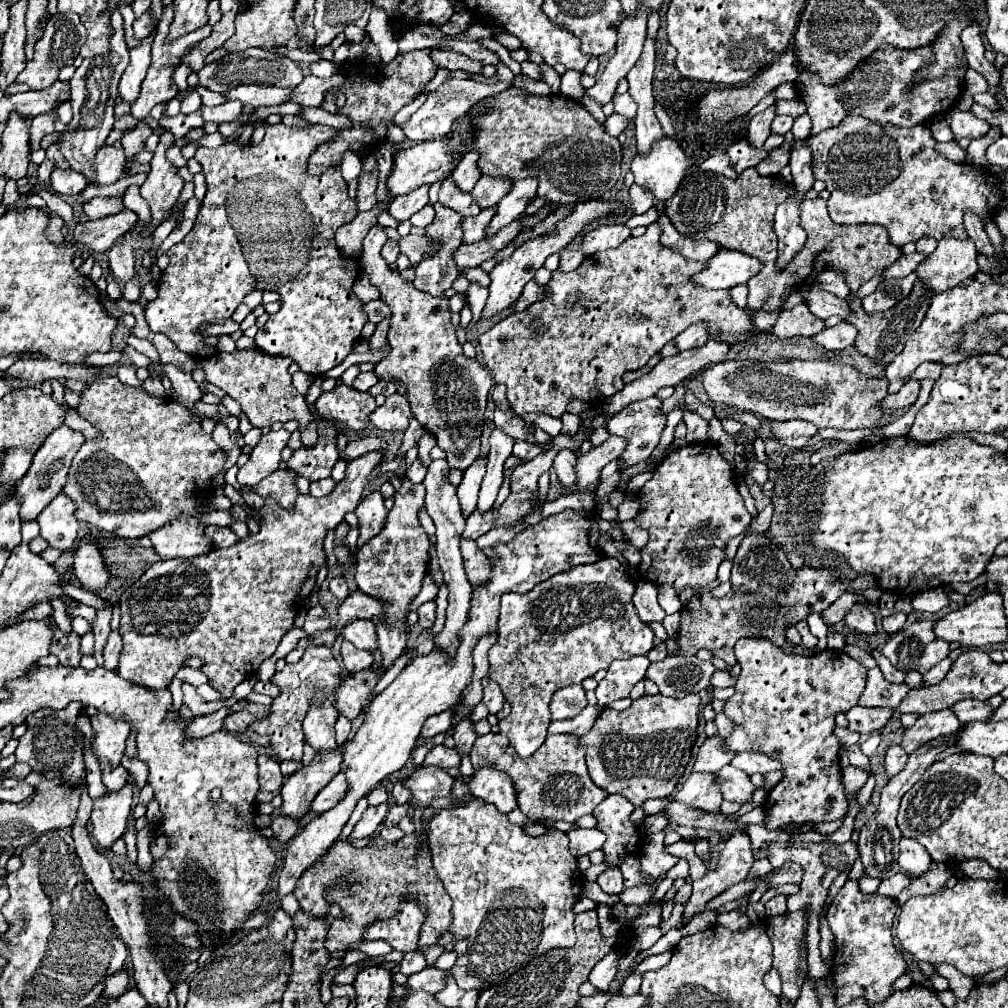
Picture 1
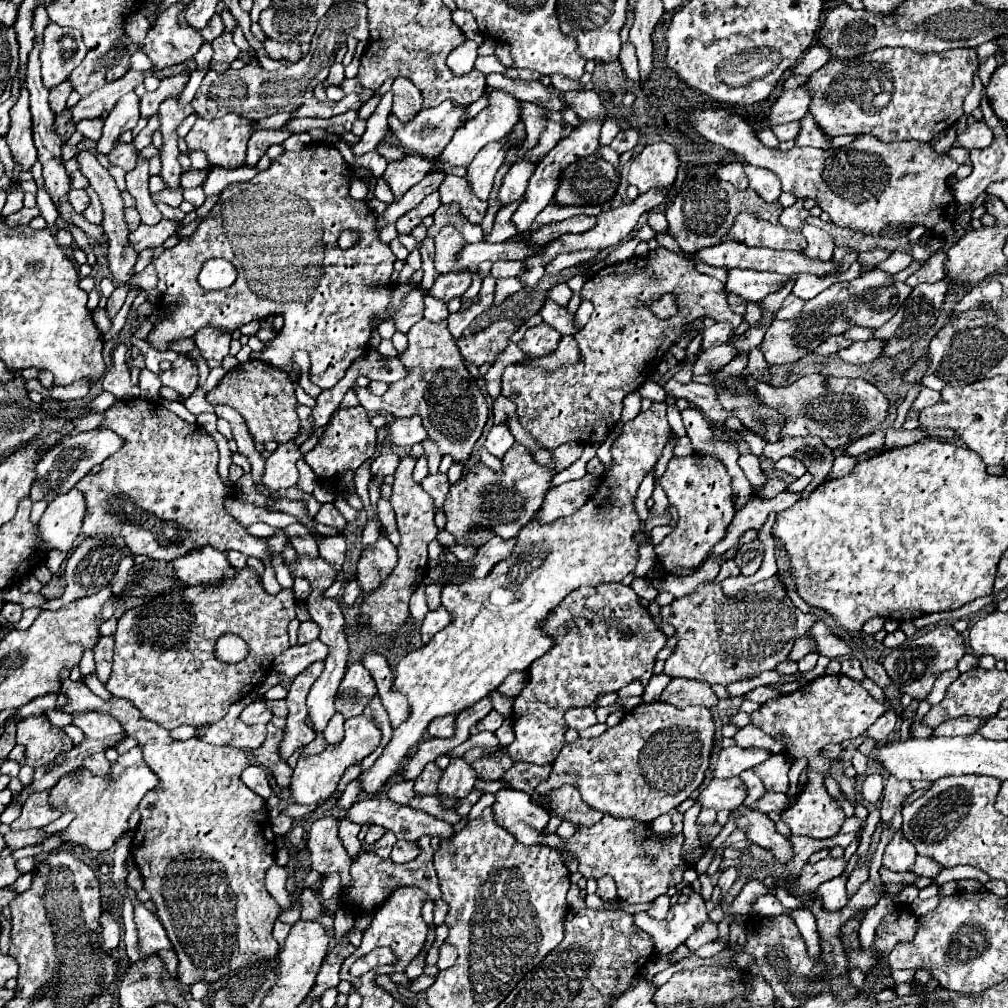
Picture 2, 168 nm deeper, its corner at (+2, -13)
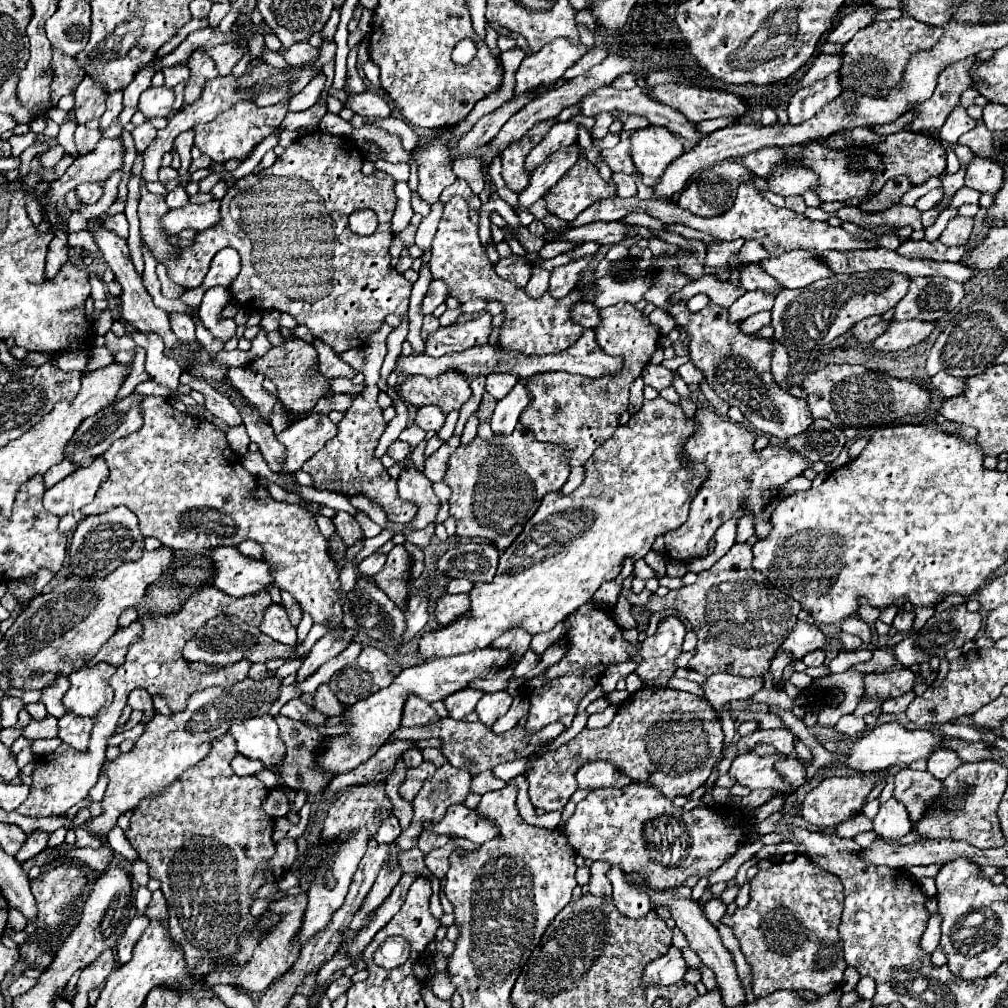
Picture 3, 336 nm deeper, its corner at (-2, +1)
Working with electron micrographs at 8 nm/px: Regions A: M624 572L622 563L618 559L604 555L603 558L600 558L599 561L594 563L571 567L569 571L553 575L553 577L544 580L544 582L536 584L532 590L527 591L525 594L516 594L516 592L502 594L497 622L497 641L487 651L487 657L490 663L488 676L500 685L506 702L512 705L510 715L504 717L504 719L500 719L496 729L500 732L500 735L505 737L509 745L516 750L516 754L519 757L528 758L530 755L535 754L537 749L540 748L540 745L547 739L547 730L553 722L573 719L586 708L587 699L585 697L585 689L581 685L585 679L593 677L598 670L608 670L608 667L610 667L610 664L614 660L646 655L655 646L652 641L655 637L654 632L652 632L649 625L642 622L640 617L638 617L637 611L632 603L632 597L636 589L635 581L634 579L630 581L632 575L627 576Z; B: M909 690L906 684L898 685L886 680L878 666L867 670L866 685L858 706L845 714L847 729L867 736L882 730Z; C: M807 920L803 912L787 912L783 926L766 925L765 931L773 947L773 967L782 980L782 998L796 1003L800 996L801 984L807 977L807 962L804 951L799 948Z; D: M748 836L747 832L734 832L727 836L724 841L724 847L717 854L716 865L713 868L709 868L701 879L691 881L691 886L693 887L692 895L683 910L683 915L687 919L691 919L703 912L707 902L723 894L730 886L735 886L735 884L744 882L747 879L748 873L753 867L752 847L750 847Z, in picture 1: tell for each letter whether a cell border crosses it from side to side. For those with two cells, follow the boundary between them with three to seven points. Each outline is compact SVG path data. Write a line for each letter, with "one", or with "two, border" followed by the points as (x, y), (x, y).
A: two, border (580, 684), (574, 683), (561, 686), (551, 696), (548, 709), (550, 718), (553, 721)
B: two, border (858, 706), (879, 706), (892, 710)
C: one
D: one

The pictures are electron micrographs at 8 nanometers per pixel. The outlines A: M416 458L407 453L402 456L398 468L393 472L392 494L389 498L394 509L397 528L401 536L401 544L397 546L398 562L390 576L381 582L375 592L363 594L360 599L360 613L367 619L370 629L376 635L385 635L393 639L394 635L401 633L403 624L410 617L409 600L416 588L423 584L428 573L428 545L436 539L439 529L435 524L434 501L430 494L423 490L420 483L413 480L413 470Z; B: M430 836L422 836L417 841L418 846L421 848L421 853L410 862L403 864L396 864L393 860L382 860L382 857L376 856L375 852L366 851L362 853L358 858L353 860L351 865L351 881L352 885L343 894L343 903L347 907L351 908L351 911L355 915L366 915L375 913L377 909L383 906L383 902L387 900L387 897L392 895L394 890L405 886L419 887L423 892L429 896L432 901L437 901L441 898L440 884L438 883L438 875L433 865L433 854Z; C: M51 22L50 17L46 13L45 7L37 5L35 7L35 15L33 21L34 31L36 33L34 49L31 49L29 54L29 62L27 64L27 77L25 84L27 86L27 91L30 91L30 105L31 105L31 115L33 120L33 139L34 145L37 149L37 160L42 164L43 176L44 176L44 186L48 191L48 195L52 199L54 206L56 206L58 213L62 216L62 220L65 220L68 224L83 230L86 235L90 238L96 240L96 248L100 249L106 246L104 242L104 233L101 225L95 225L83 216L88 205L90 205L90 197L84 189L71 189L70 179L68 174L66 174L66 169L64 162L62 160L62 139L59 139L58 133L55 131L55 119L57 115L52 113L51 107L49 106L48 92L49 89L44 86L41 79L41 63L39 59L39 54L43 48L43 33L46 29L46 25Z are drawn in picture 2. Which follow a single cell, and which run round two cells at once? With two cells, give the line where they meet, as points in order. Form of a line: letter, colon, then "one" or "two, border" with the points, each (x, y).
A: one
B: one
C: two, border (71, 189), (67, 193), (69, 203), (75, 211), (82, 214)

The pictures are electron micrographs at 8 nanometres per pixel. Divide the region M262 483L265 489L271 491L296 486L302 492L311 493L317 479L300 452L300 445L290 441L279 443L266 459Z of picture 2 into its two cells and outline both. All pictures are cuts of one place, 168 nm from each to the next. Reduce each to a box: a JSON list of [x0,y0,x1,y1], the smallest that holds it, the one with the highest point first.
[[262,441,303,491],[297,457,317,493]]

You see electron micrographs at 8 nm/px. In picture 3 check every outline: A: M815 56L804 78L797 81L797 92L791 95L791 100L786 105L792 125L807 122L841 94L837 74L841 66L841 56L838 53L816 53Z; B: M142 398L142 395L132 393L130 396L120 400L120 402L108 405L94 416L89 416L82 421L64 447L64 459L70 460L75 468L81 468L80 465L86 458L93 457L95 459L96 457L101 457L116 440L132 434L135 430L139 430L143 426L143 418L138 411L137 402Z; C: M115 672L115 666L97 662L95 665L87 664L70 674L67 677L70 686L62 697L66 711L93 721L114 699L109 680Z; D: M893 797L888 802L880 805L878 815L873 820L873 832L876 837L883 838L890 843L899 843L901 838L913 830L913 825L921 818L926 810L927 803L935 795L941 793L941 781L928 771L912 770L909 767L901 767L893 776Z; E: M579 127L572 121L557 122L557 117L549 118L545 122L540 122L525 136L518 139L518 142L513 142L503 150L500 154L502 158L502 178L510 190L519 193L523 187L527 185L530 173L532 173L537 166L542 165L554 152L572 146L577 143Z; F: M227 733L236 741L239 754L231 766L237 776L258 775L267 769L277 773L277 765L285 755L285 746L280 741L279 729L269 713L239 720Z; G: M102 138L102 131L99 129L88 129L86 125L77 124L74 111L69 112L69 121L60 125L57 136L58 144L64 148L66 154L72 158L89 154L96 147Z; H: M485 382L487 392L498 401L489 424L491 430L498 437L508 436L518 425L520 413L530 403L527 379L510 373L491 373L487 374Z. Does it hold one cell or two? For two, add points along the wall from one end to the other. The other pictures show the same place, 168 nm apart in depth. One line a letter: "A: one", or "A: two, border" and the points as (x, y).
A: two, border (836, 72), (829, 73), (811, 85), (797, 89)
B: one
C: one
D: two, border (892, 797), (902, 804), (909, 815), (909, 820), (913, 824)
E: two, border (557, 122), (523, 159), (523, 167), (529, 173)
F: two, border (239, 753), (247, 757), (259, 759), (265, 768)
G: two, border (77, 124), (73, 140), (75, 147), (81, 154)
H: two, border (519, 379), (509, 390), (498, 401)

